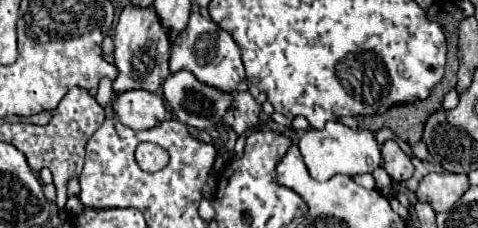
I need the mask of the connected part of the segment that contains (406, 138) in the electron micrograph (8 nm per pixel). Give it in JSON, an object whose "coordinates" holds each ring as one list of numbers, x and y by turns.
{"coordinates":[[449,36,449,52,447,52,447,66,445,66,445,76,443,80,437,84,437,88,433,88,431,96,427,100,415,102,411,104,399,104,389,108,385,114,377,114,377,116,369,116,363,118,363,126,369,130,379,130,379,128,389,128,397,138,401,138,403,142,407,142,409,146,417,144,421,140,423,134,423,124,425,120,437,112,441,108,441,100,443,96,455,88,457,82,457,68,459,68,459,60,457,60,457,44,455,44,455,36]]}

